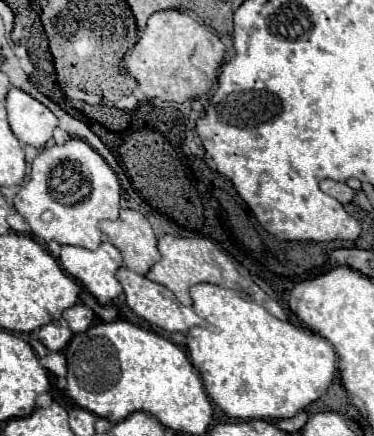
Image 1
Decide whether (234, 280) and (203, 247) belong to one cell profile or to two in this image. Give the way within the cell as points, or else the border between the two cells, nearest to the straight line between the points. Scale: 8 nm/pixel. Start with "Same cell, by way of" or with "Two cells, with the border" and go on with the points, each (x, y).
Same cell, by way of (229, 269)

